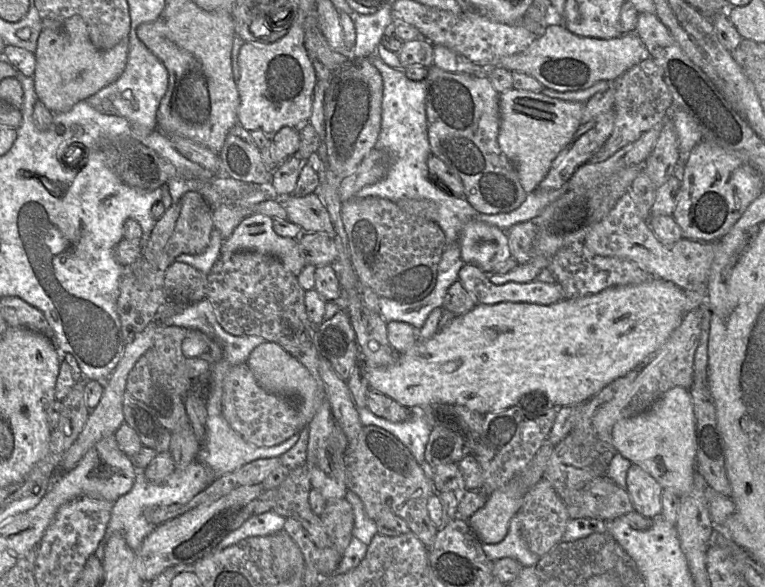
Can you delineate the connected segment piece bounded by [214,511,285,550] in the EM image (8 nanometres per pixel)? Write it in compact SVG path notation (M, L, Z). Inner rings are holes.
M274 511L252 515L239 528L226 535L214 548L223 549L254 536L269 536L284 530L285 519Z

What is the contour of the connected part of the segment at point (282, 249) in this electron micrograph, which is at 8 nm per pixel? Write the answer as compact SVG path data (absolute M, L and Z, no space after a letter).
M261 213L243 219L232 234L223 240L220 257L237 251L250 250L278 258L284 268L296 277L304 268L305 260L296 239L281 237L273 231L273 219Z

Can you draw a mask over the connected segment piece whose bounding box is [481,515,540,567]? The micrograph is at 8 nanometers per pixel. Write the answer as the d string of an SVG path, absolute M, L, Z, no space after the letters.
M517 515L512 518L508 532L501 542L497 544L482 543L481 547L486 556L493 561L510 557L523 566L535 567L540 559L539 556L529 550L522 538L520 520Z

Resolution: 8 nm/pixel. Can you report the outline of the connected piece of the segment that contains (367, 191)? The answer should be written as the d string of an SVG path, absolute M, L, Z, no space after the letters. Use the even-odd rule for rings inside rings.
M376 53L367 59L377 68L383 80L381 130L374 148L387 154L388 166L382 179L361 188L354 198L380 197L393 202L403 198L432 200L439 206L436 223L445 235L446 245L458 241L463 226L478 212L465 197L455 196L429 173L427 159L431 150L425 110L427 83L425 80L408 79L403 69L386 65Z

